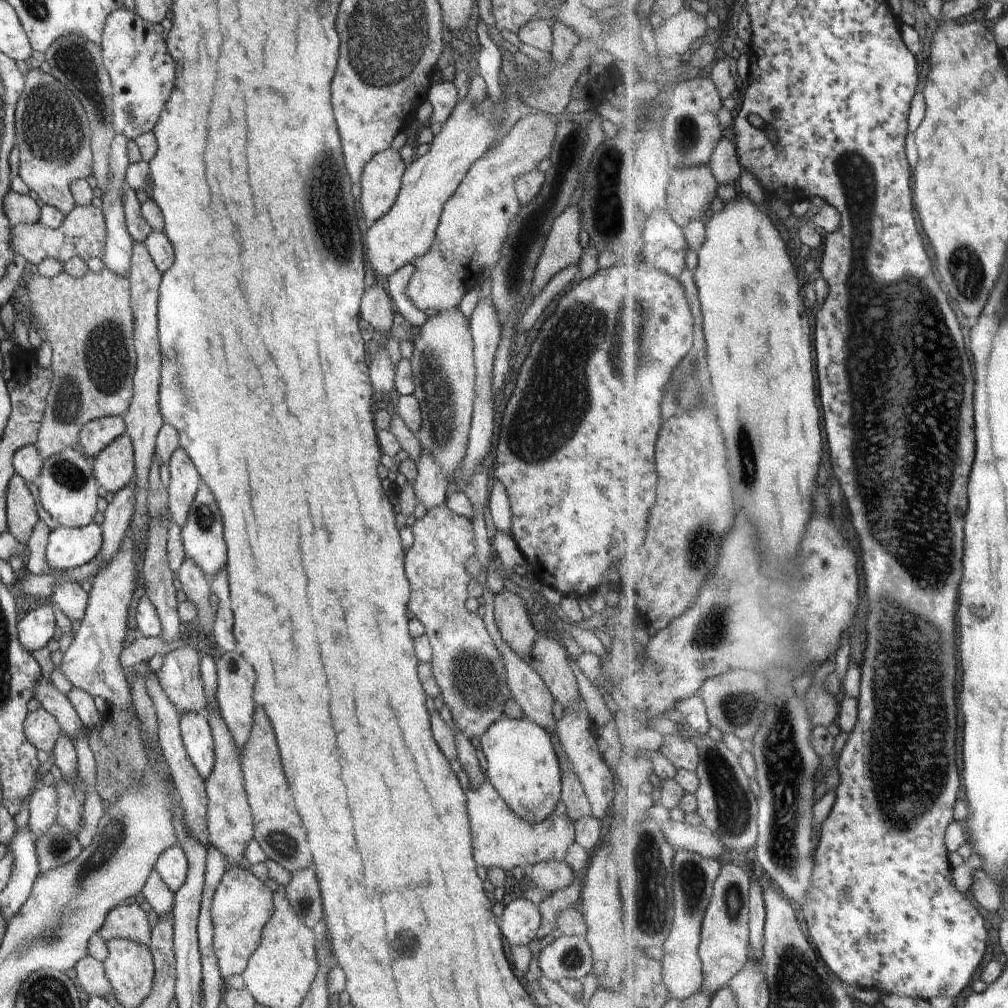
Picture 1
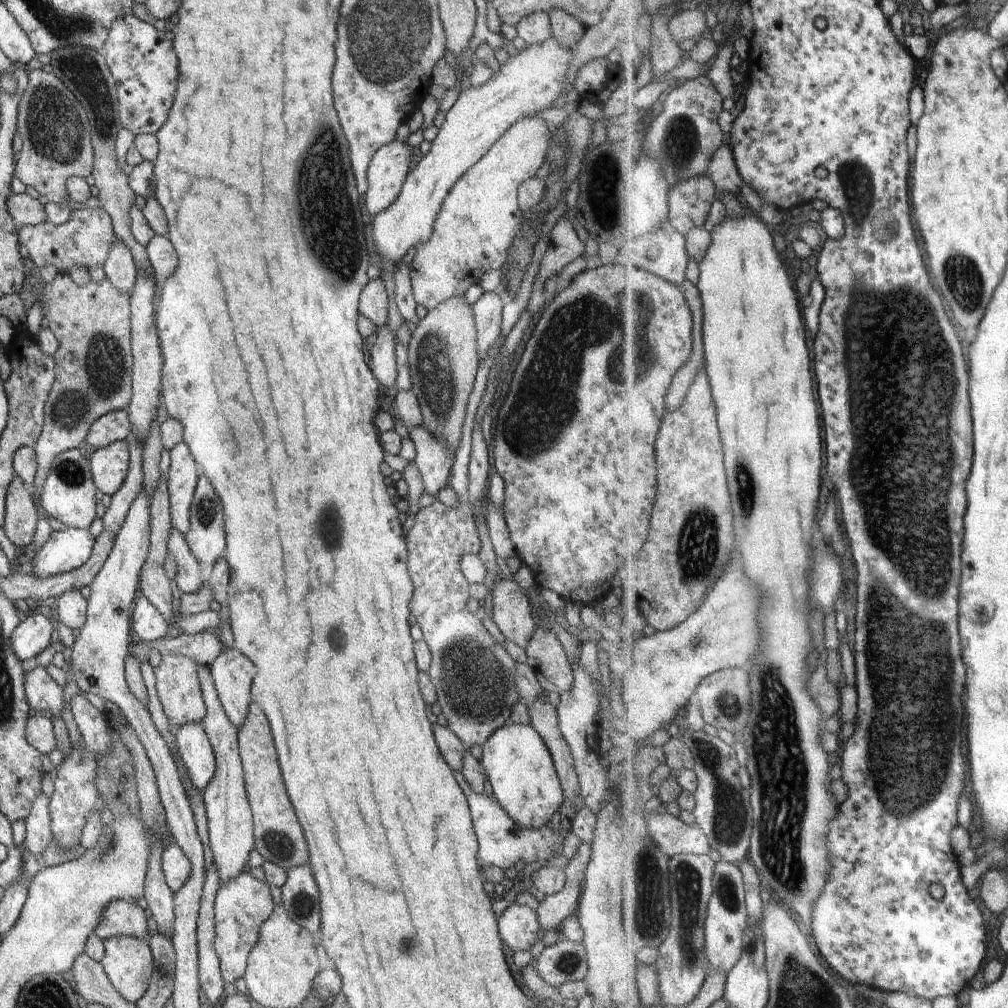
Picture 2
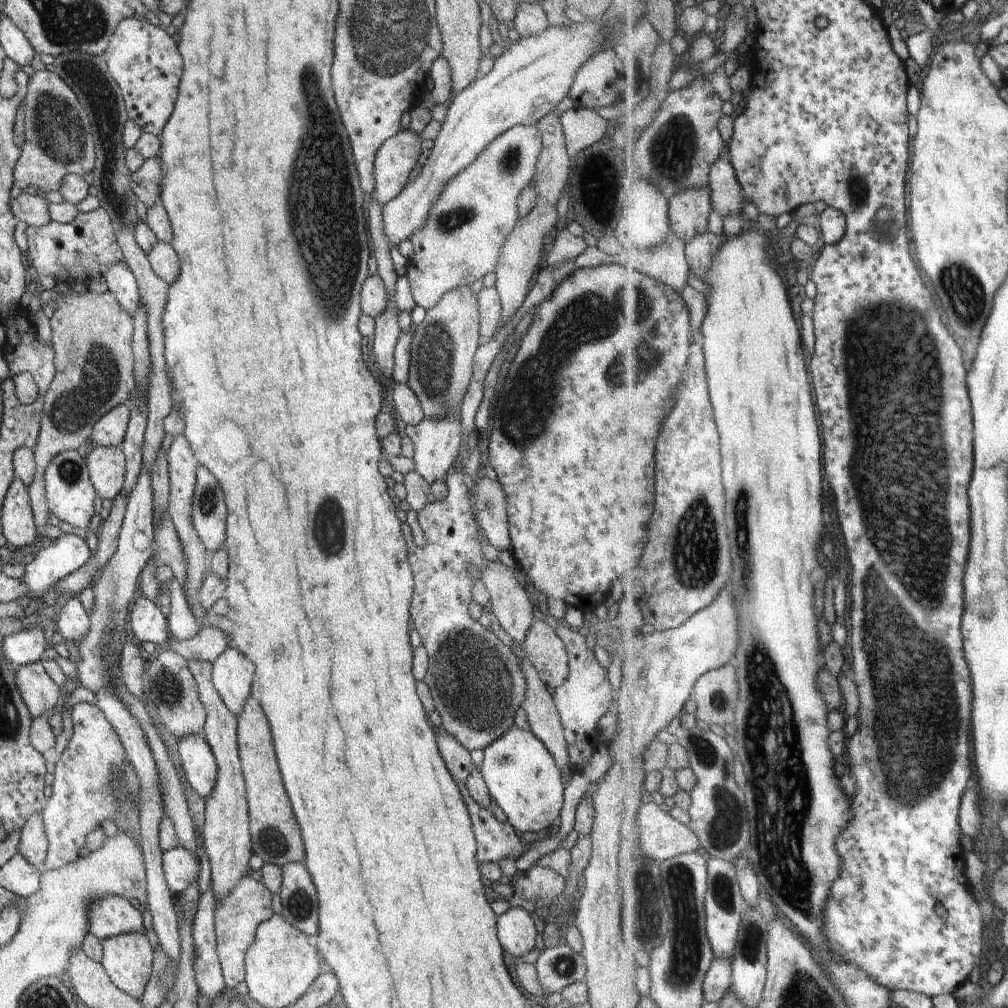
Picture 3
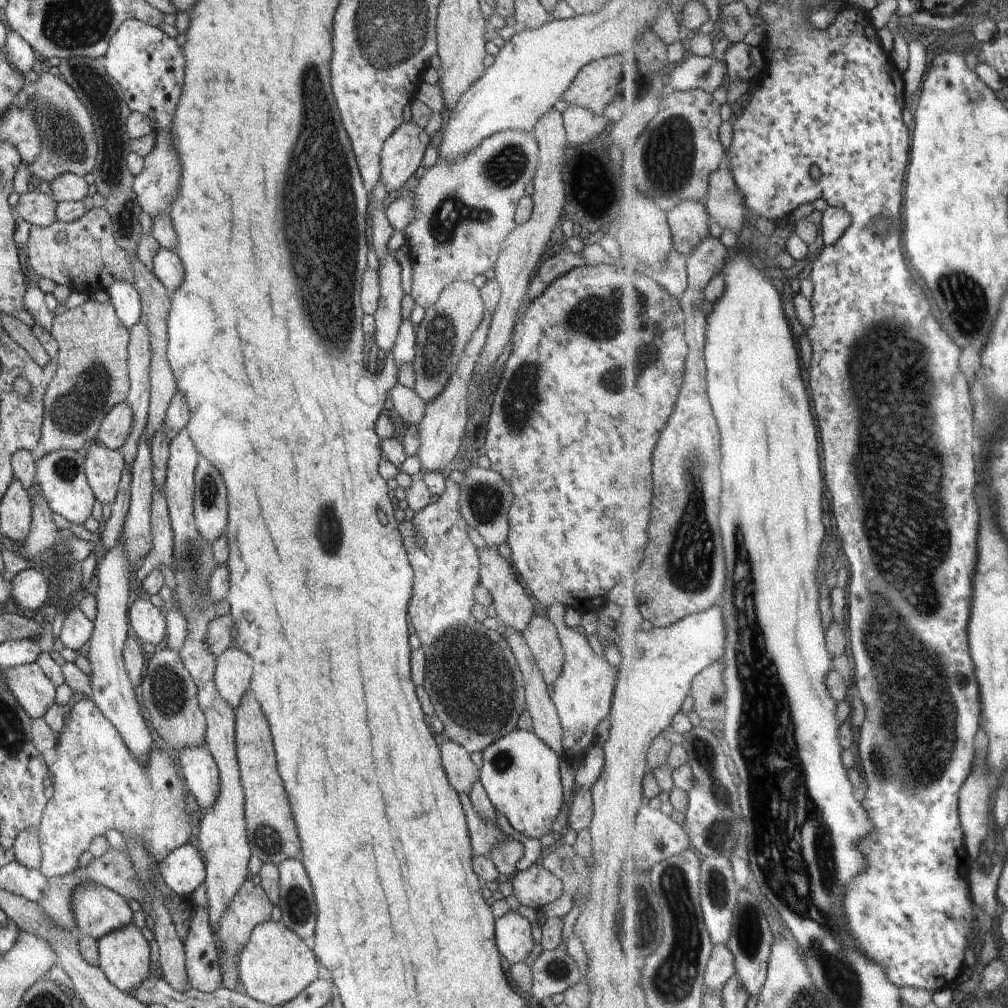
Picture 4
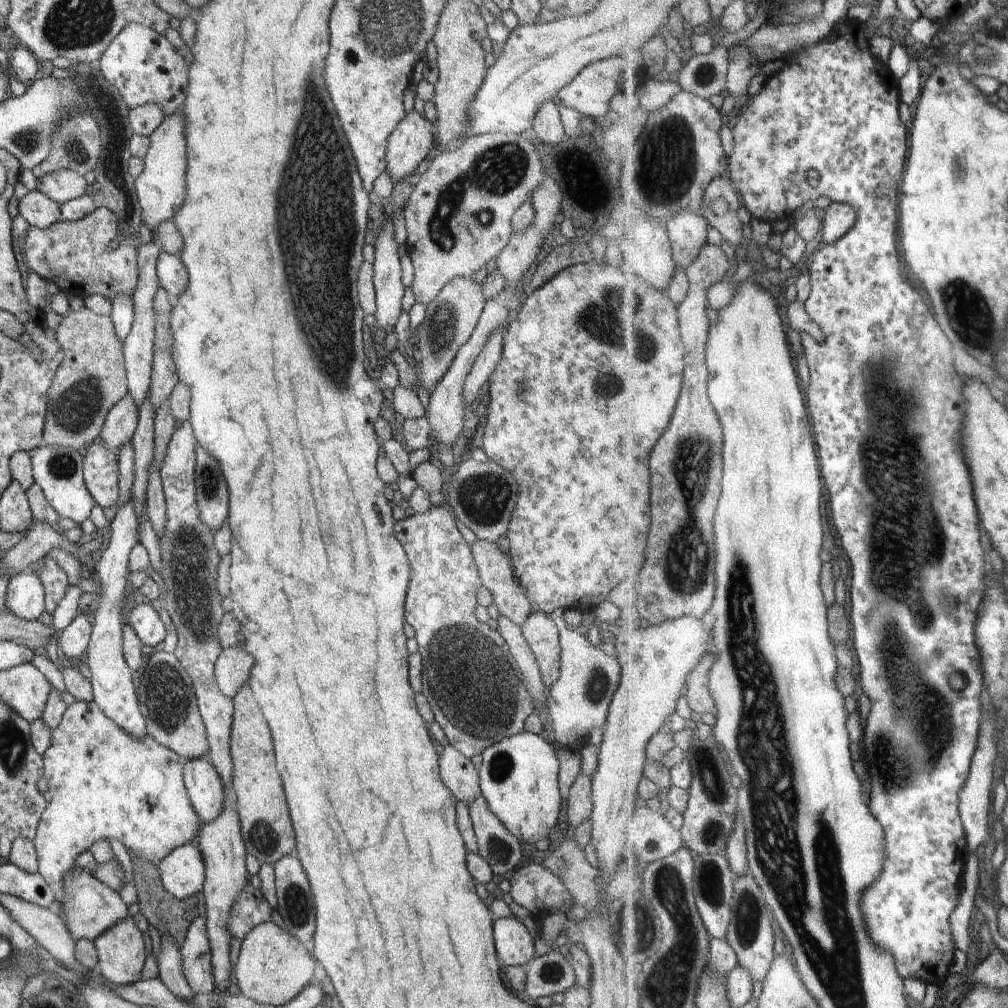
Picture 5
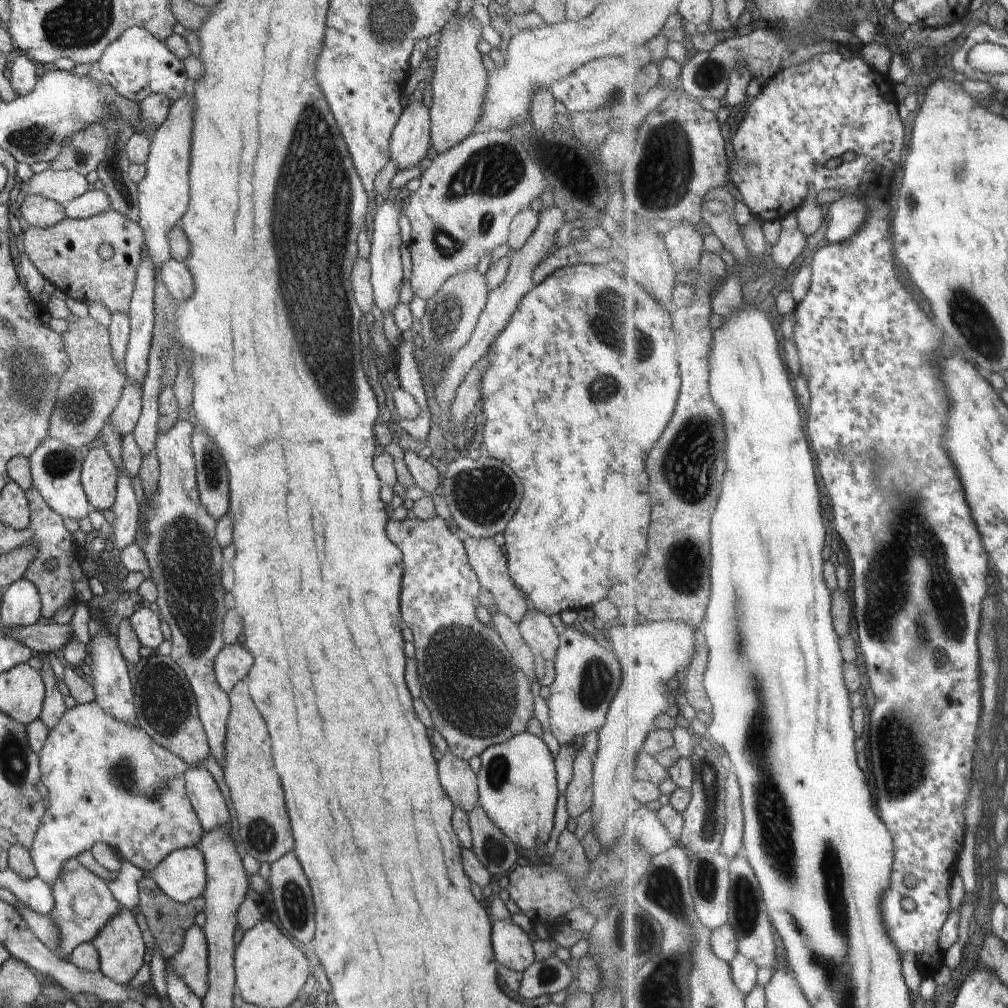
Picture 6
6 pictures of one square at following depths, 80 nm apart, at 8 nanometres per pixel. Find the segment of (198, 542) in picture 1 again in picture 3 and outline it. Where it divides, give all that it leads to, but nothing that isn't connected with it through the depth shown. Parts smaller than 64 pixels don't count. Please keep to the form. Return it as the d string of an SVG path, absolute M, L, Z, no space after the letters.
M198 465L193 494L192 522L208 554L225 546L226 506L216 478Z

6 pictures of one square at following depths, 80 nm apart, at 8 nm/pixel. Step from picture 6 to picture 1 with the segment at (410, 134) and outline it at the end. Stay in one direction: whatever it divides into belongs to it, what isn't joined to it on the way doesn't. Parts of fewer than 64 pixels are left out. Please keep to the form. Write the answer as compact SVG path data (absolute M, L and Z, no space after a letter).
M391 147L376 154L364 166L360 180L360 203L363 211L361 216L364 216L368 225L388 214L396 203L405 168L399 152Z

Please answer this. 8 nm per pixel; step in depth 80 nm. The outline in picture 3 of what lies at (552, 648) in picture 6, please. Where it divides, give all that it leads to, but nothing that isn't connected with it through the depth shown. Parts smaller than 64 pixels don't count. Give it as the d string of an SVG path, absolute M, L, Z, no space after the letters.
M534 618L522 644L546 686L558 686L566 680L569 673L567 650L550 625Z

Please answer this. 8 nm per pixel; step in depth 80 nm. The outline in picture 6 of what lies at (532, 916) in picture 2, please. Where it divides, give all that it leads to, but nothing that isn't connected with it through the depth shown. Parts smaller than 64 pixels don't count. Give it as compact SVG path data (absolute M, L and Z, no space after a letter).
M511 919L492 922L492 948L496 960L516 972L524 973L535 962L530 936Z

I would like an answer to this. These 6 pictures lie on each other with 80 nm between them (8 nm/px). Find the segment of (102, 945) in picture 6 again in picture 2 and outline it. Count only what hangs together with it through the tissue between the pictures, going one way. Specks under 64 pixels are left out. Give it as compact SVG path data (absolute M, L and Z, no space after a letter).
M119 936L103 941L105 957L102 968L113 987L136 1004L149 987L154 970L153 956L147 941Z

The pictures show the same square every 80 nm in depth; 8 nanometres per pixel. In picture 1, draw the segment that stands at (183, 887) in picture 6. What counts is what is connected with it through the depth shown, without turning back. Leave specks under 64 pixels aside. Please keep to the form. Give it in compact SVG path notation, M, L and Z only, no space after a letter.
M172 847L160 854L153 869L158 872L170 891L175 894L186 881L188 862L179 847Z

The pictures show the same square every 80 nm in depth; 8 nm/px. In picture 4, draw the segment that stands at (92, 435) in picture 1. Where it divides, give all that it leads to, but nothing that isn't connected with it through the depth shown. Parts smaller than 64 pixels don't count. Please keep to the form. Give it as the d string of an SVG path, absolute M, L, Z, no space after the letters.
M124 401L114 405L102 420L96 440L113 451L121 451L133 429L133 414Z

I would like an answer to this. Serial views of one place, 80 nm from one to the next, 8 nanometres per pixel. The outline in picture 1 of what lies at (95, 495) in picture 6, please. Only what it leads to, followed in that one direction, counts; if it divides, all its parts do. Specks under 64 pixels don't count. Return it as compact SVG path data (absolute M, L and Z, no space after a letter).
M127 433L118 436L94 458L96 481L107 492L118 493L134 478L134 450Z

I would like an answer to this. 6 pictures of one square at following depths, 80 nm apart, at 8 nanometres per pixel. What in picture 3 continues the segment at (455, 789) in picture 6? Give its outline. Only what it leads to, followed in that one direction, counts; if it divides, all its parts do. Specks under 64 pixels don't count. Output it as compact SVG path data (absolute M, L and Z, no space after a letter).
M446 732L436 734L436 740L438 740L438 750L442 754L442 760L444 760L446 768L448 768L448 772L452 774L454 782L460 782L460 784L466 786L466 779L476 768L470 759L469 750L466 750L465 746L462 746Z

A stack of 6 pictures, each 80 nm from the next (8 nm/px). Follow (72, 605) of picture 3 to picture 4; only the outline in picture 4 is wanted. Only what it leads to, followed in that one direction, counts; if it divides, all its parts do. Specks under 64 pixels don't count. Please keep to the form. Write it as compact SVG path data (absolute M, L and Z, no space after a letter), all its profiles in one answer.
M78 607L67 611L60 640L66 648L78 653L84 652L93 631L93 622Z

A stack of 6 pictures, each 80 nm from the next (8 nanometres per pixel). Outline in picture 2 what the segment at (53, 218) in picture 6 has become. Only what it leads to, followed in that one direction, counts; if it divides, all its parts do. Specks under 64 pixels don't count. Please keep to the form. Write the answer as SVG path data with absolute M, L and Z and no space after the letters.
M27 193L10 194L7 209L16 228L24 225L39 225L47 220L44 205Z

